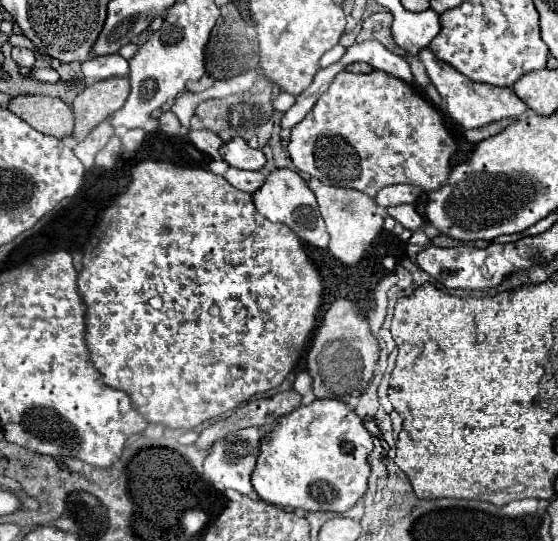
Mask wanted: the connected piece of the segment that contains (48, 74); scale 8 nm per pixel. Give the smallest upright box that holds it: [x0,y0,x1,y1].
[24,68,60,84]

